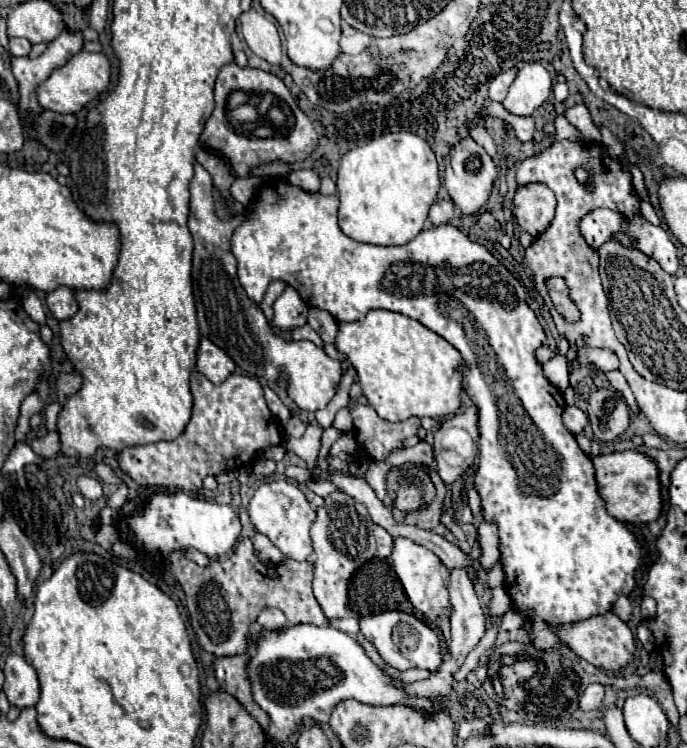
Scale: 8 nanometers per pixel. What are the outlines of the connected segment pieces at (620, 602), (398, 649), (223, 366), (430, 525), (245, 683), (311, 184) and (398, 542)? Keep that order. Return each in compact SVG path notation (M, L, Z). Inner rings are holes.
M619 596L619 598L615 600L615 604L613 604L611 610L613 610L623 622L627 622L629 616L631 616L631 602L629 602L629 598L627 598L627 596Z
M395 610L395 612L381 612L369 618L365 616L361 618L361 634L377 648L381 658L397 670L409 668L437 670L441 666L441 644L437 634L411 614Z
M201 338L197 352L197 370L205 374L211 382L221 384L229 374L233 374L235 364L219 346L215 346L207 338Z
M433 474L431 476L435 488L437 488L437 496L433 500L433 504L421 512L411 512L407 516L401 516L401 522L405 524L413 524L417 528L423 528L423 530L435 530L439 526L439 516L441 516L441 506L443 506L443 500L445 500L445 494L447 494L447 486L445 482Z
M247 654L215 658L215 662L213 662L217 680L223 686L223 690L229 692L231 696L235 696L243 704L243 708L249 710L249 714L267 732L269 730L269 714L261 712L261 708L257 708L257 702L253 700L249 676L247 676L247 666L249 666L249 656Z
M293 170L283 174L281 178L285 178L289 184L305 188L305 192L317 192L319 190L319 176L313 170Z
M395 538L395 546L393 546L393 554L391 554L391 562L393 568L405 588L405 594L409 598L409 602L423 612L429 620L445 620L451 616L453 608L449 602L449 570L443 566L443 562L425 546L415 544L409 538Z

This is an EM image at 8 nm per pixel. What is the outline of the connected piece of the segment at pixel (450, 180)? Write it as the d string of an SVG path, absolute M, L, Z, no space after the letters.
M463 138L445 156L445 178L443 178L443 182L445 182L447 194L451 196L455 206L465 216L471 216L471 214L479 212L481 206L489 200L495 178L497 178L497 170L495 170L495 164L493 164L491 156L483 150L483 146L475 144L473 138Z

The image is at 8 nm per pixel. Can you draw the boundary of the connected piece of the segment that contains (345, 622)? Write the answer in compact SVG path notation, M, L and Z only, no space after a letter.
M351 616L351 618L341 618L341 620L331 620L333 626L337 626L339 630L355 636L359 632L359 618L357 616Z

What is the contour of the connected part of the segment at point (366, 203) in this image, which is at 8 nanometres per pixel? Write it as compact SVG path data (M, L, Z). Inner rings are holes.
M411 132L383 134L381 138L375 138L365 146L349 150L341 160L339 178L337 178L337 194L341 200L339 226L347 236L351 236L357 242L379 244L379 246L407 244L421 232L423 222L427 220L427 212L435 202L439 188L441 188L441 180L439 180L437 160L433 150L423 138Z

